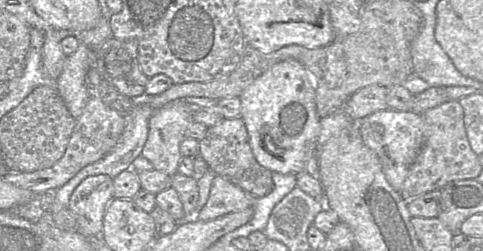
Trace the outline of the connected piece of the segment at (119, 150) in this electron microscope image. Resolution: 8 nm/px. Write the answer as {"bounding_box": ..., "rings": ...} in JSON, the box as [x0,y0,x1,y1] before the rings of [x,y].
{"bounding_box":[52,104,156,207],"rings":[[[134,104],[126,116],[126,126],[118,144],[110,152],[105,154],[98,161],[86,165],[69,179],[61,188],[52,192],[52,202],[63,207],[68,207],[69,199],[75,188],[86,178],[93,175],[105,174],[112,178],[122,171],[130,169],[131,164],[138,157],[146,143],[149,131],[149,119],[156,109],[151,108],[148,104]]]}

